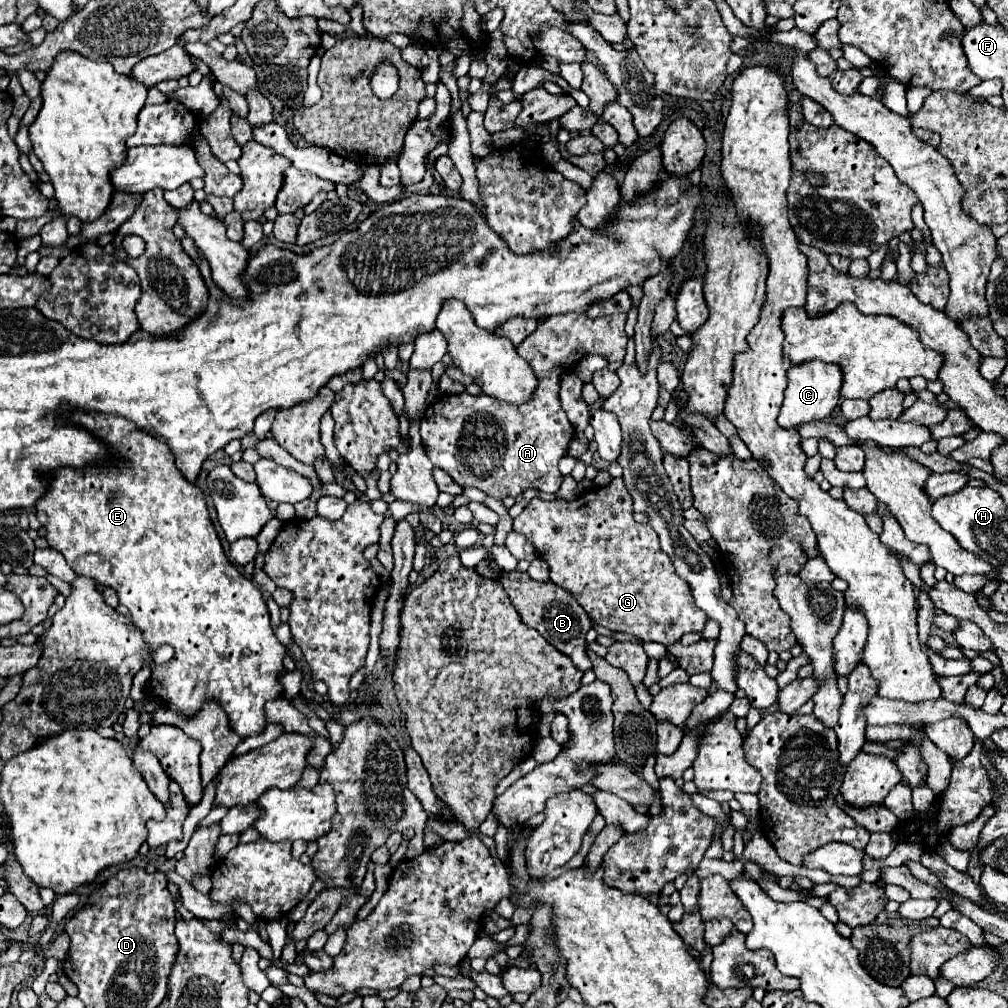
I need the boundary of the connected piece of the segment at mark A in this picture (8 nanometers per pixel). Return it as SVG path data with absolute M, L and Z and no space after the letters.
M558 314L552 318L546 318L538 324L536 332L530 334L516 350L518 354L532 366L538 386L536 394L516 406L516 408L504 408L504 402L488 396L488 394L456 394L456 396L442 396L438 398L428 410L420 424L420 434L424 444L428 446L428 458L436 468L446 470L454 482L458 482L462 488L480 488L492 498L506 498L506 496L518 496L528 488L536 488L540 492L554 494L558 492L562 484L562 474L558 472L558 460L568 452L568 442L572 440L574 428L568 422L560 398L558 398L558 386L560 376L566 370L572 370L584 356L588 354L602 354L608 362L622 362L626 354L626 332L624 332L626 314L612 314L612 316L600 316L600 318L588 318L586 314Z

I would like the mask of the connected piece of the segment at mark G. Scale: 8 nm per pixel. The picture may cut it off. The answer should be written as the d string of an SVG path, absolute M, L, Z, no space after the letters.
M614 478L604 488L588 490L572 502L544 502L534 498L524 512L514 518L514 530L534 544L538 556L550 566L550 580L574 594L594 624L632 634L642 642L660 642L664 646L678 642L686 632L704 630L708 616L696 606L688 582L676 574L672 560L660 550L658 534L650 524L638 524L632 518L632 496L622 478Z

